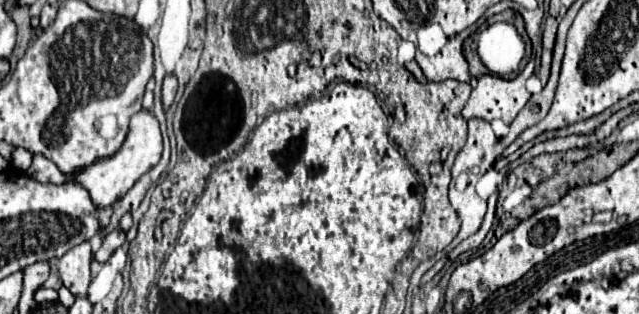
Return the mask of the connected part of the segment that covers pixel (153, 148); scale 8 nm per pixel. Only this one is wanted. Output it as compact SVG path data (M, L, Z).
M143 109L137 115L133 115L131 125L129 125L129 133L127 133L119 153L113 153L111 157L105 157L103 161L95 161L95 165L87 165L87 169L79 169L79 173L59 173L59 169L53 161L47 161L47 157L43 157L43 155L35 155L31 169L27 169L27 175L35 177L41 183L63 185L63 181L71 181L79 187L85 187L87 191L91 191L93 205L97 209L101 209L101 207L113 205L117 199L121 199L135 185L135 181L141 175L145 175L159 161L161 151L163 151L163 143L161 143L159 123L149 111Z

